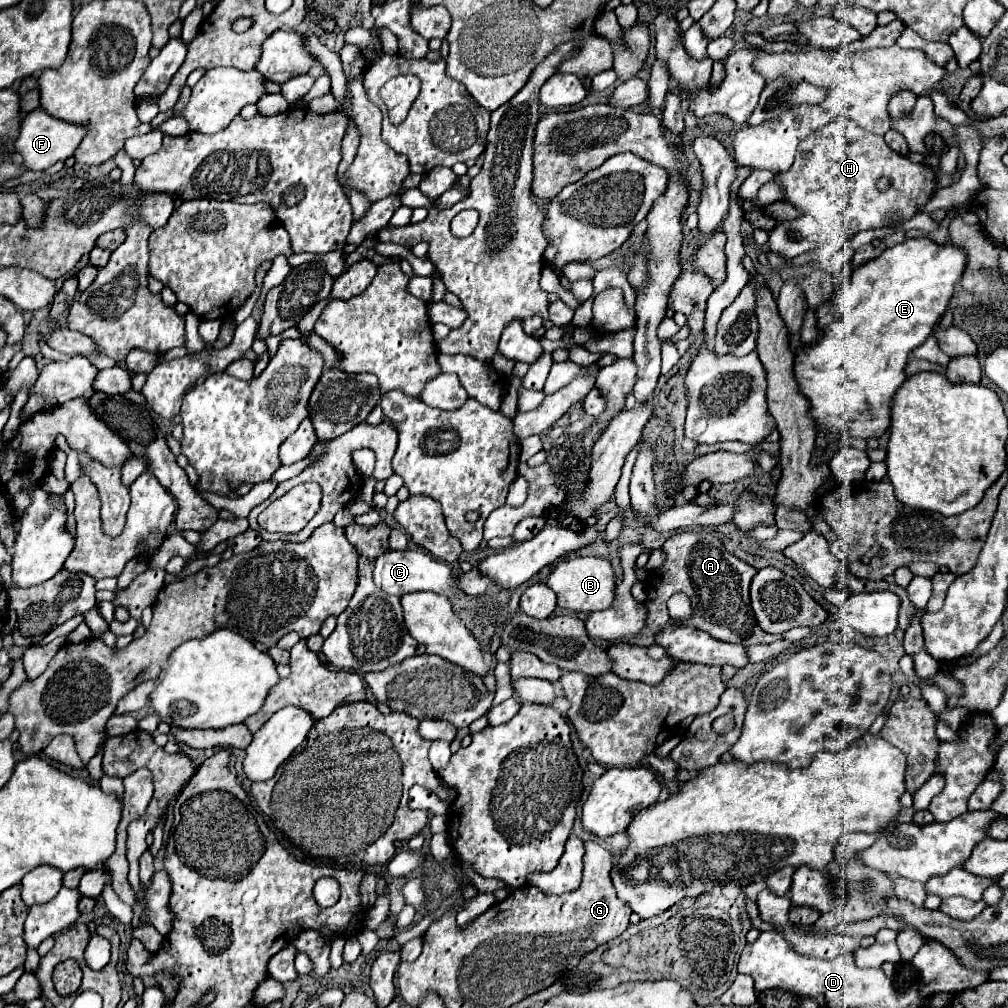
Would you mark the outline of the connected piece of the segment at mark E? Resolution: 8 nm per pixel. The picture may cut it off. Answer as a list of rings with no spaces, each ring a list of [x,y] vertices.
[[[921,236],[921,238],[913,238],[913,240],[905,240],[893,248],[887,248],[879,258],[869,260],[867,264],[859,266],[853,270],[851,280],[841,286],[841,290],[833,296],[831,304],[823,304],[823,308],[819,308],[817,312],[817,324],[819,330],[823,332],[823,336],[811,344],[811,346],[803,346],[801,352],[797,352],[795,358],[795,380],[801,386],[801,392],[809,398],[811,402],[811,416],[817,422],[819,432],[831,432],[831,430],[839,430],[843,436],[859,436],[859,438],[879,438],[891,424],[891,408],[893,408],[893,396],[895,392],[903,386],[903,382],[907,380],[905,376],[905,364],[907,358],[911,354],[911,350],[919,344],[923,344],[923,340],[927,340],[927,336],[933,332],[933,328],[939,324],[941,316],[947,312],[949,302],[955,294],[955,284],[961,280],[963,272],[965,272],[965,262],[967,262],[967,254],[963,252],[963,248],[955,246],[953,242],[945,242],[945,244],[937,244],[933,242],[929,236]]]

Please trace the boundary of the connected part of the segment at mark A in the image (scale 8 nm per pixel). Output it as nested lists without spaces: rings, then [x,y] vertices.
[[[681,532],[667,538],[663,544],[667,554],[667,562],[649,572],[645,592],[647,592],[647,610],[651,612],[651,620],[647,620],[647,628],[643,628],[643,636],[635,640],[639,646],[653,646],[655,636],[671,626],[671,618],[667,614],[667,600],[675,592],[685,592],[691,598],[695,608],[695,620],[687,620],[687,626],[703,630],[711,634],[715,640],[741,644],[745,648],[755,644],[771,644],[775,640],[783,640],[783,634],[767,634],[753,622],[753,612],[749,606],[749,584],[753,574],[757,572],[747,562],[729,554],[723,542],[707,532]]]

